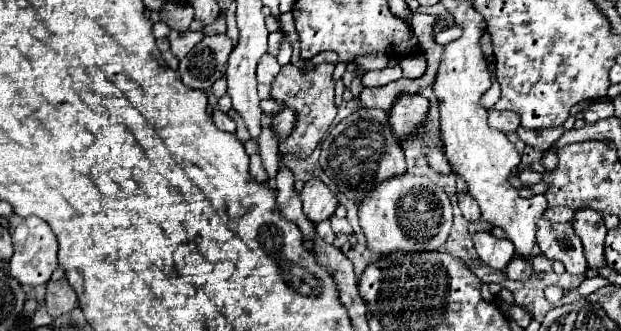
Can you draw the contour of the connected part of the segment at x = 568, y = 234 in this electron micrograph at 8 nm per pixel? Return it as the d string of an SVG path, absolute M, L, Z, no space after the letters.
M541 219L537 223L537 243L541 253L551 261L561 261L567 273L579 275L587 271L587 261L579 237L573 233L571 223L551 223Z

